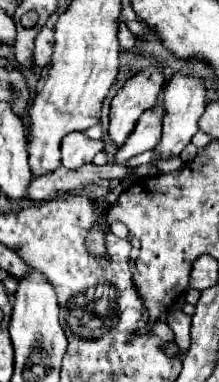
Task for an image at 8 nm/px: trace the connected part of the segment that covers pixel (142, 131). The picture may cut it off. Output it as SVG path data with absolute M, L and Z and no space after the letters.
M158 103L156 107L144 111L144 115L138 119L134 133L128 137L128 143L118 149L116 153L116 163L124 163L126 159L150 151L158 141L160 141L160 131L162 131L162 117L164 117L164 105Z

